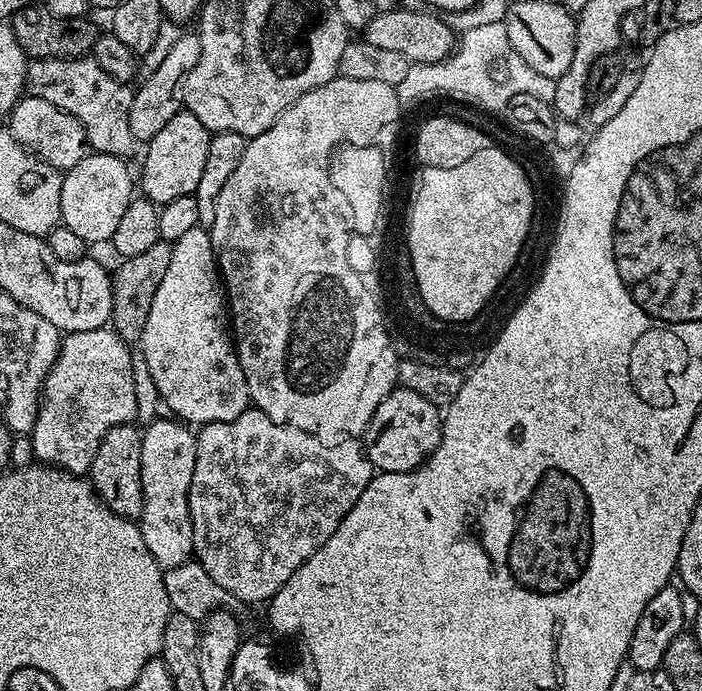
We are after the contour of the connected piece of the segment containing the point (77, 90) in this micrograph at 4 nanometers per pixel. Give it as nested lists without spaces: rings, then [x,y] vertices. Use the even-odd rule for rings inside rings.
[[[32,60],[25,70],[25,85],[27,95],[46,98],[46,102],[54,102],[54,106],[66,110],[66,114],[74,114],[74,118],[82,122],[84,138],[92,152],[128,158],[132,147],[137,147],[138,141],[134,134],[130,134],[133,89],[128,84],[110,78],[110,74],[106,74],[96,60]]]

